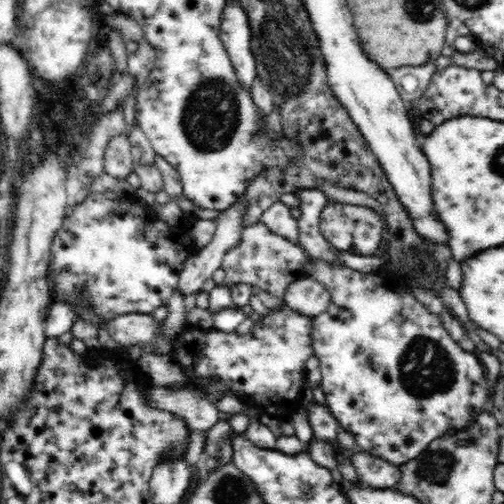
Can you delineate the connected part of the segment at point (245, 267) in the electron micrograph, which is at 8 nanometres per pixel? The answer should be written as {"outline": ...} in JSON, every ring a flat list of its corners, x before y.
{"outline":[[256,222,244,227,239,244,224,252,221,268,226,273,228,283,236,285,242,282,258,286,260,290,282,299,290,284,309,276,309,260,310,257,301,245,274,234,264,223]]}

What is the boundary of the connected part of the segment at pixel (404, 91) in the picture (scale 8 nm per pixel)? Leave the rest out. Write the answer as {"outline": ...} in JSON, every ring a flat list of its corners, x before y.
{"outline":[[430,61,420,66,400,66,400,68,390,69,389,75,392,76,392,82,402,100,405,103,414,103,428,88,436,71,436,65]]}

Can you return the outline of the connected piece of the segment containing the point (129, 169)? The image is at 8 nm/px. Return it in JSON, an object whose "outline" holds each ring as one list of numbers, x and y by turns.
{"outline":[[124,132,118,136,112,136,104,152,103,170,112,177,122,179,122,186,126,188,127,177,133,173,134,165,128,135]]}

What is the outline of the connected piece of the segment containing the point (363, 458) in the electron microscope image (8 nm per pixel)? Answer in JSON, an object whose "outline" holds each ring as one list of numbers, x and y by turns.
{"outline":[[354,449,350,460,359,474,360,482,370,487,392,489,399,476,395,463,372,456,366,451]]}

